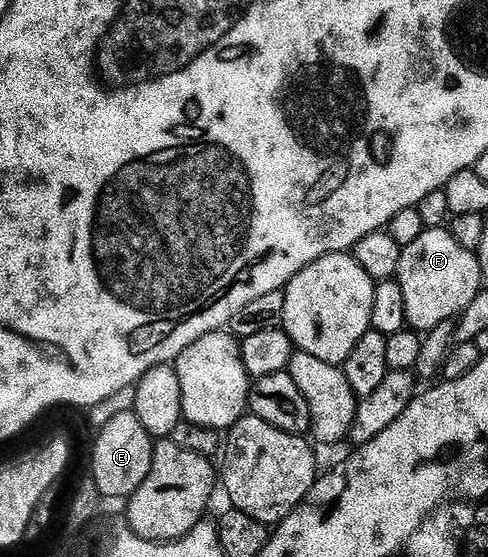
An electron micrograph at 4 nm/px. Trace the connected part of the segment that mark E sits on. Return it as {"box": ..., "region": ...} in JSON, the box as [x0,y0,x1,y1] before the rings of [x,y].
{"box":[89,412,155,498],"region":[[[134,412],[117,414],[109,426],[98,429],[95,440],[95,449],[91,452],[91,470],[89,476],[95,480],[99,493],[103,498],[109,496],[123,496],[130,498],[145,482],[151,469],[151,459],[155,444],[153,437],[141,426]]]}

